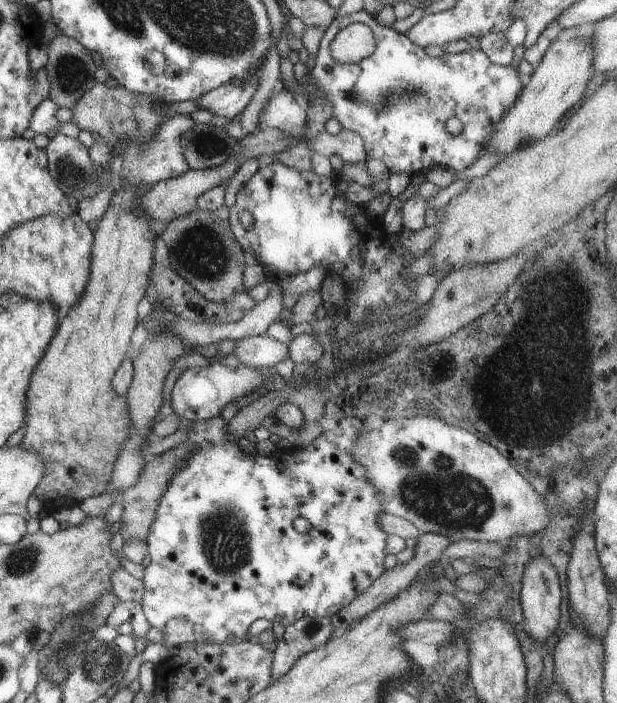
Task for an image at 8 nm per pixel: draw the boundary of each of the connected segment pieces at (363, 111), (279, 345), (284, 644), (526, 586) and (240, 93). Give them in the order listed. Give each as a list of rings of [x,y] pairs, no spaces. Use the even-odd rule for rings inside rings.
[[[365,10],[335,16],[324,32],[318,44],[314,67],[308,70],[304,79],[296,82],[303,87],[303,92],[306,92],[307,84],[313,84],[325,92],[331,102],[331,117],[336,118],[343,129],[359,134],[366,156],[381,160],[390,173],[407,173],[411,176],[418,172],[425,173],[434,166],[454,171],[466,169],[483,153],[496,123],[511,108],[524,84],[524,78],[517,68],[491,63],[481,49],[469,48],[462,53],[442,52],[439,56],[430,57],[404,34],[378,24],[375,16]],[[351,23],[363,23],[372,30],[375,48],[359,62],[341,64],[330,57],[329,45],[339,29]],[[450,116],[459,118],[462,123],[462,130],[457,136],[451,136],[444,130],[445,120]]]
[[[266,334],[245,337],[236,342],[233,354],[241,364],[254,368],[273,367],[288,356],[288,345]]]
[[[301,617],[289,626],[284,627],[281,638],[277,641],[272,658],[270,683],[280,676],[283,676],[287,670],[295,664],[295,661],[307,651],[313,650],[316,646],[323,644],[334,633],[330,617]]]
[[[538,555],[532,557],[525,565],[520,578],[522,584],[520,588],[520,605],[522,606],[522,617],[524,620],[524,630],[539,645],[542,644],[555,632],[559,622],[559,584],[557,582],[556,570],[546,558]]]
[[[255,71],[247,73],[246,77],[231,79],[224,82],[197,98],[198,109],[208,110],[214,115],[231,120],[245,108],[257,88]]]

